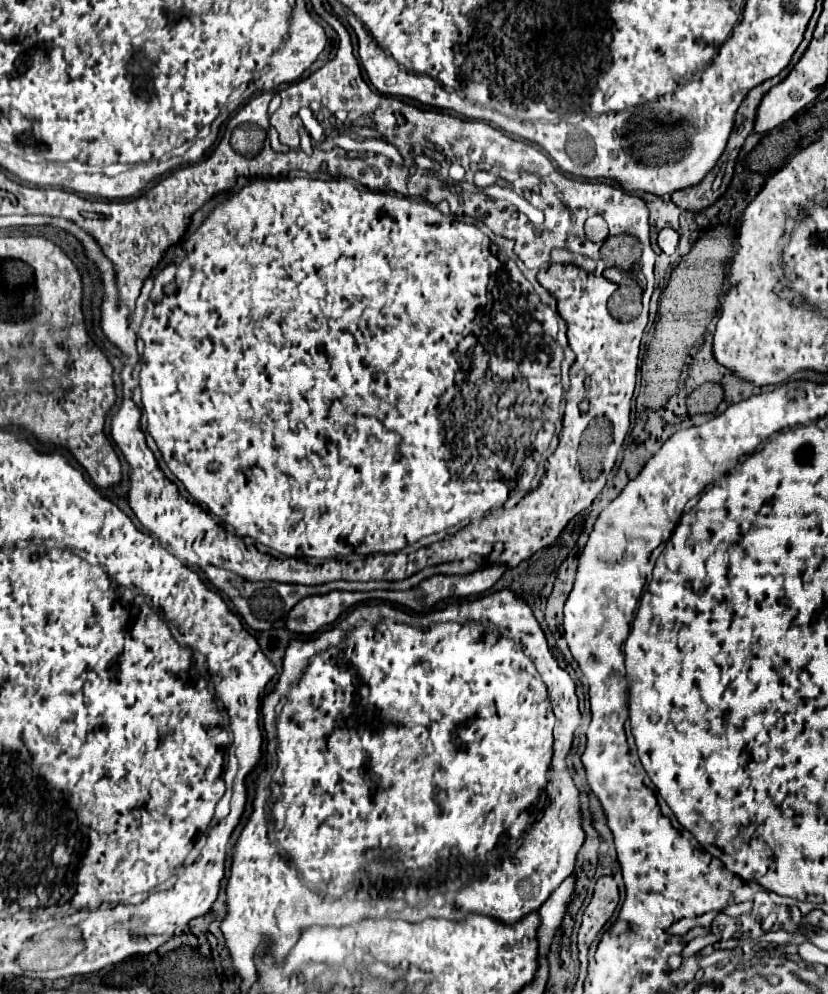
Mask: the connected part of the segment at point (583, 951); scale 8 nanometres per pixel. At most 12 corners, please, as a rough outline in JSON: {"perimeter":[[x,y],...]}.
{"perimeter":[[610,875],[596,881],[578,929],[578,957],[586,965],[590,943],[614,915],[618,899]]}

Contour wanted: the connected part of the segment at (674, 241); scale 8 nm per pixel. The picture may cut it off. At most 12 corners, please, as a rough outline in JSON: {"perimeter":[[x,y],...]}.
{"perimeter":[[662,229],[658,245],[666,255],[676,253],[678,231]]}

